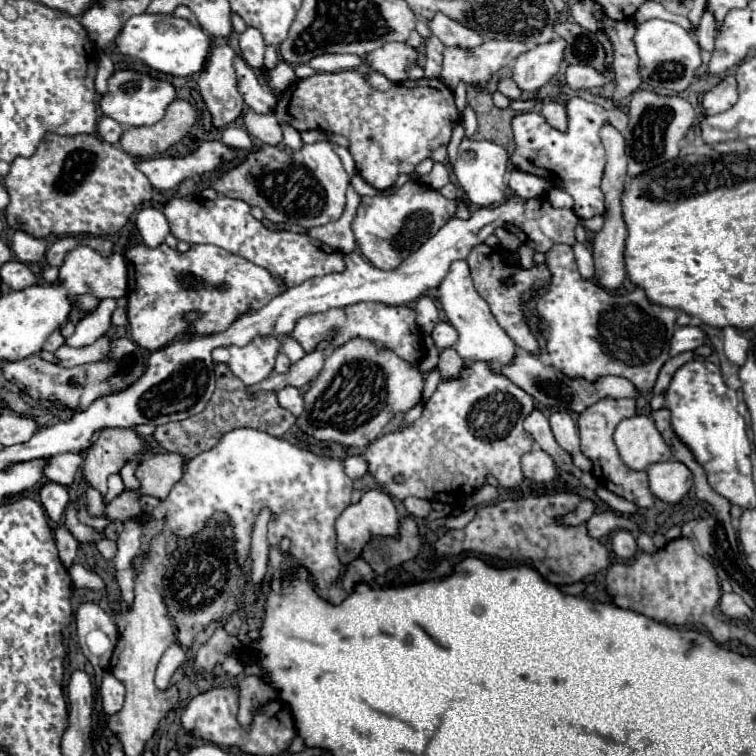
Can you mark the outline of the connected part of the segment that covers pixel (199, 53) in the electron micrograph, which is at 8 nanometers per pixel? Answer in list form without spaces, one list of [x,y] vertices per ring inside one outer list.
[[[139,14],[131,16],[123,24],[119,36],[113,40],[113,46],[115,52],[137,58],[155,72],[169,76],[191,76],[195,72],[201,72],[207,64],[211,40],[207,34],[203,34],[199,28],[191,26],[183,18],[175,18],[169,14]]]

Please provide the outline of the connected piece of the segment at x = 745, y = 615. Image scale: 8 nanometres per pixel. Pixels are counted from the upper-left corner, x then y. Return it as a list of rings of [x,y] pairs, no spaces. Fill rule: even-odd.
[[[723,594],[721,602],[719,602],[719,612],[725,618],[733,618],[733,620],[741,620],[741,622],[751,620],[751,616],[753,616],[751,608],[743,602],[743,598],[739,594]]]

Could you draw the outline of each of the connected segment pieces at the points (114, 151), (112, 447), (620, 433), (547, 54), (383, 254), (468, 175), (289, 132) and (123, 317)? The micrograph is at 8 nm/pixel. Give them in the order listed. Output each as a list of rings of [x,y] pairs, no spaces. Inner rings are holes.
[[[47,134],[37,152],[31,158],[15,158],[9,174],[3,178],[3,186],[11,198],[5,208],[5,220],[11,230],[23,230],[35,234],[35,238],[47,238],[47,234],[89,234],[111,236],[117,234],[135,212],[137,206],[151,202],[153,188],[143,172],[137,170],[135,160],[119,146],[105,144],[97,136],[57,136]]]
[[[133,428],[101,430],[83,464],[85,480],[101,494],[107,494],[107,478],[111,474],[119,474],[127,462],[139,464],[143,456],[151,452],[149,442],[143,440]]]
[[[633,416],[619,422],[613,440],[619,458],[629,470],[647,470],[655,462],[671,460],[671,448],[665,444],[649,416]]]
[[[557,38],[521,54],[513,68],[513,80],[517,82],[517,86],[529,92],[545,86],[561,68],[565,46],[567,44],[563,42],[563,38]]]
[[[409,180],[391,196],[363,196],[353,218],[351,230],[355,234],[361,254],[381,270],[397,268],[409,254],[431,238],[457,210],[457,202],[441,196],[441,192]]]
[[[463,138],[459,146],[457,160],[453,162],[453,174],[457,178],[457,184],[465,190],[465,196],[471,204],[475,206],[489,206],[493,202],[503,202],[505,200],[505,172],[507,172],[509,156],[503,146],[487,140],[469,140]]]
[[[283,122],[283,146],[289,146],[293,150],[299,150],[303,146],[301,134],[293,126],[287,126],[285,122]]]
[[[125,298],[119,300],[119,306],[117,306],[117,310],[113,312],[111,322],[113,322],[113,326],[125,326],[125,324],[127,324],[127,300],[125,300]]]

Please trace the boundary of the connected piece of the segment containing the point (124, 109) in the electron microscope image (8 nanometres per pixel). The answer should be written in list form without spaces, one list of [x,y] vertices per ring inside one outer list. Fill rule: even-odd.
[[[121,70],[109,78],[109,90],[99,100],[99,108],[105,116],[117,120],[123,126],[153,126],[163,118],[165,106],[175,100],[175,88],[169,82],[155,80],[147,74]]]

